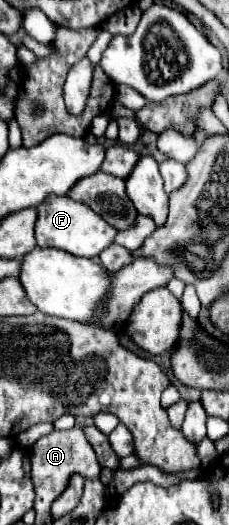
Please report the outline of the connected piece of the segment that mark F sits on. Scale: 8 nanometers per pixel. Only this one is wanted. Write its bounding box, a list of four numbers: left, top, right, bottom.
[35,195,117,257]

